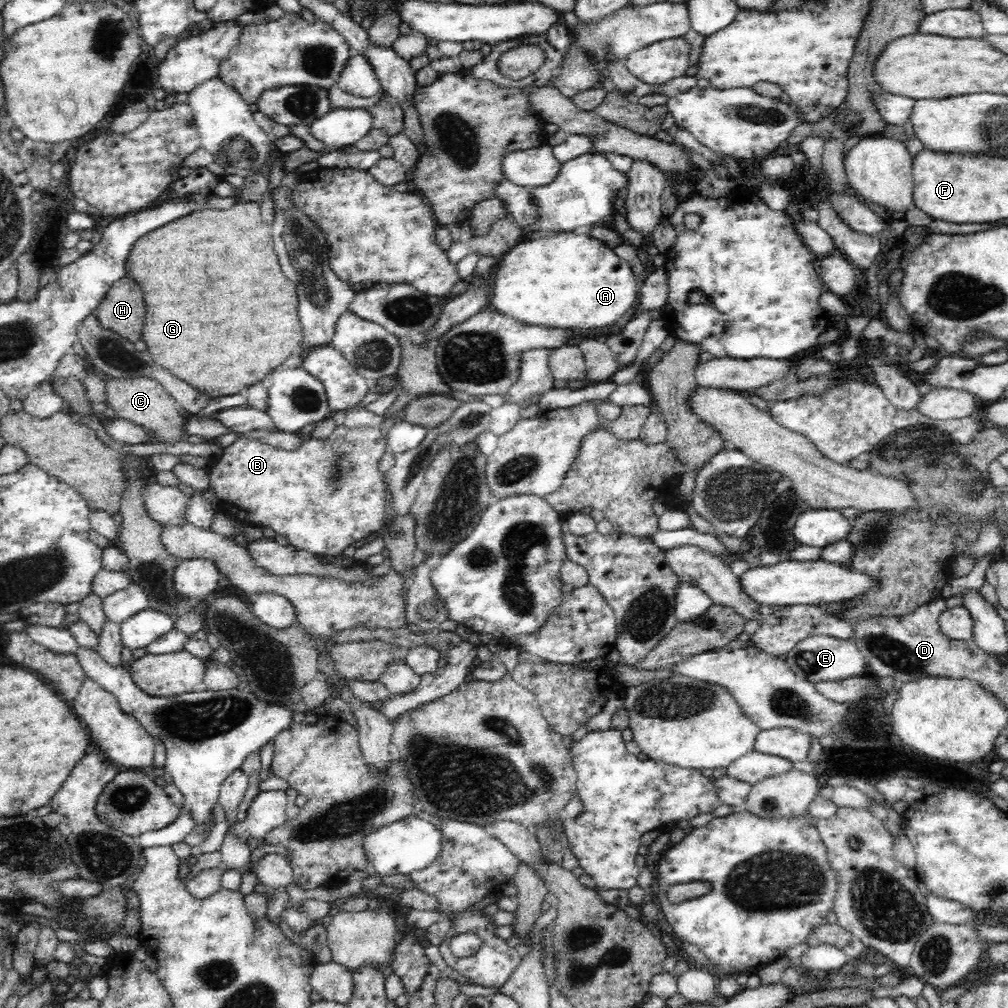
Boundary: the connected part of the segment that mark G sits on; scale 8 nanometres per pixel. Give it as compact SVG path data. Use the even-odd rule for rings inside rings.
M240 201L228 210L204 208L202 211L196 210L178 218L178 220L168 222L168 224L145 234L134 243L125 267L127 268L127 275L133 278L144 292L148 314L146 314L146 326L143 327L142 340L148 346L147 352L158 365L168 369L171 374L174 374L174 377L194 386L194 389L198 390L199 393L208 394L212 398L239 394L240 390L262 381L266 375L275 370L276 366L282 366L294 352L300 350L300 343L303 340L303 327L298 318L296 286L282 274L282 270L278 266L278 256L276 256L276 250L274 250L274 238L270 236L270 226L260 216L260 204L257 202ZM284 320L286 320L286 330L256 330L256 328L264 328L264 324L268 324L272 328L284 328Z

